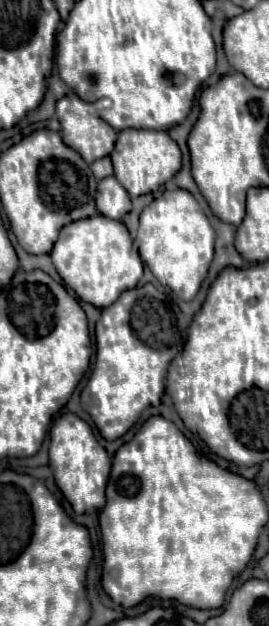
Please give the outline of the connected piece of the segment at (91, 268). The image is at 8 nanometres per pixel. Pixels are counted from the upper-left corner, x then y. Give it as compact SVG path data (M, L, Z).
M101 214L63 226L51 250L51 260L65 286L69 286L81 300L97 308L111 306L123 290L135 288L143 276L143 262L133 250L127 226L123 222L103 218Z

